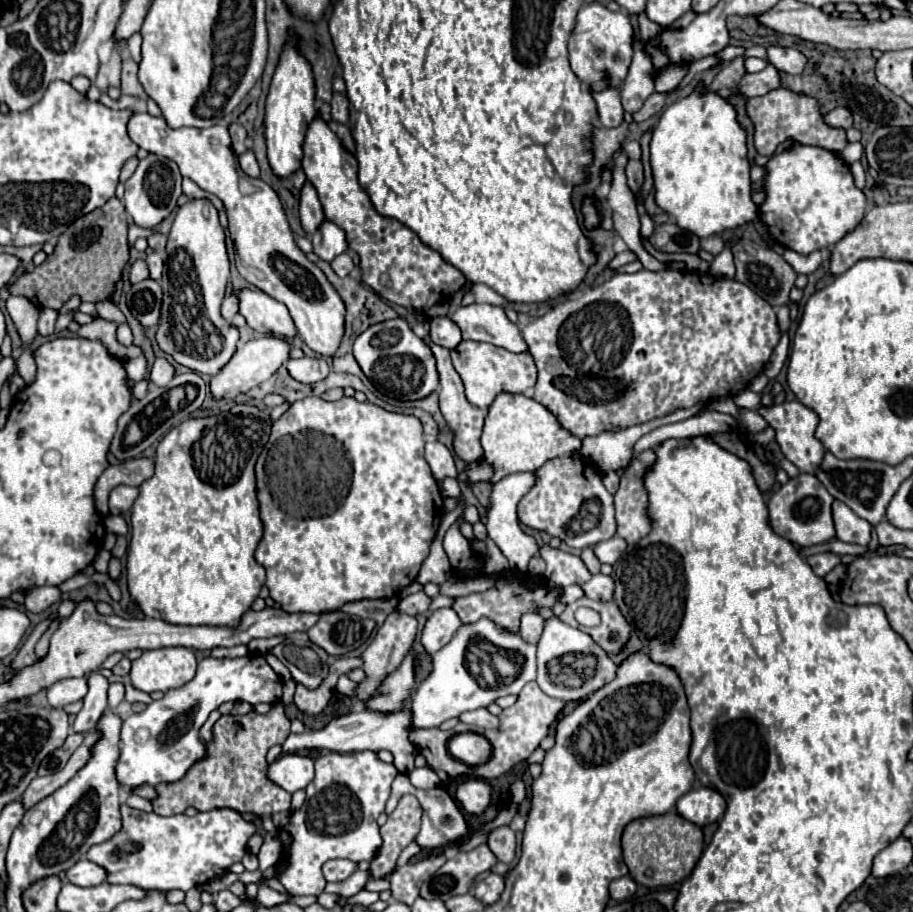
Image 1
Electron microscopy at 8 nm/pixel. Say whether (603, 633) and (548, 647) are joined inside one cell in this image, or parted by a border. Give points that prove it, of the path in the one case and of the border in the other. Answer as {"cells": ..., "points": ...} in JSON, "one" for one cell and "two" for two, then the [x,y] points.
{"cells":"two","points":[[558,617],[563,623],[576,627],[590,635],[610,655]]}

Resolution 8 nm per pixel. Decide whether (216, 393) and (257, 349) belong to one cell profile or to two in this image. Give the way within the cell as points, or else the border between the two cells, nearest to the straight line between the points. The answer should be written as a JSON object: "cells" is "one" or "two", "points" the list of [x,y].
{"cells":"one","points":[[236,372]]}

